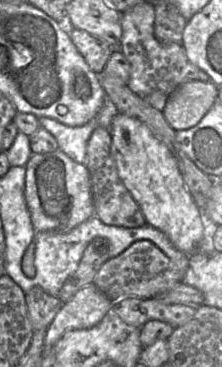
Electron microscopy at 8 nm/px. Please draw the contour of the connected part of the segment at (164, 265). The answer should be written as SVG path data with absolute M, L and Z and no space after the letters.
M152 241L133 242L115 257L106 260L96 273L93 284L113 302L123 297L154 298L172 288L176 278L176 266Z

